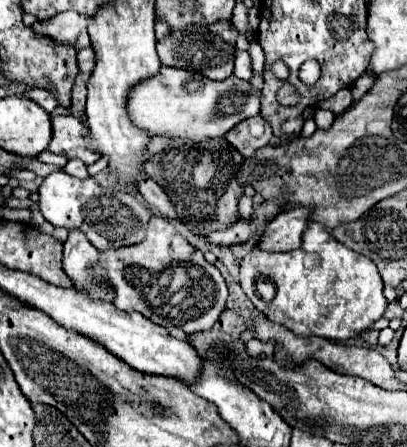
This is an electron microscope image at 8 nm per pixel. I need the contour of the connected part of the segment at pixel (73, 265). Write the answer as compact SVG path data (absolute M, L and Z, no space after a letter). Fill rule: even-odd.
M72 230L64 242L64 272L76 288L90 292L94 298L112 300L110 292L102 292L102 276L98 276L98 250L90 244L84 232Z

